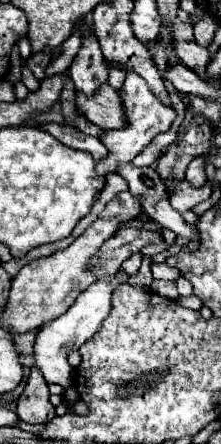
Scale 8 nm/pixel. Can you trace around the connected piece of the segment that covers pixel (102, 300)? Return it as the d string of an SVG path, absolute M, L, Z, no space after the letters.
M124 269L116 271L114 275L108 275L106 279L98 279L96 283L92 283L88 289L84 289L78 299L74 301L74 305L62 313L60 317L52 319L50 323L46 323L36 337L36 345L34 345L34 359L36 359L36 367L42 371L44 379L48 383L58 383L62 387L70 385L70 377L72 377L72 367L68 363L68 351L78 349L82 343L86 343L96 331L98 327L102 327L102 321L106 319L106 315L110 315L110 303L112 303L112 293L120 283L128 283L132 279L130 273L126 273Z

